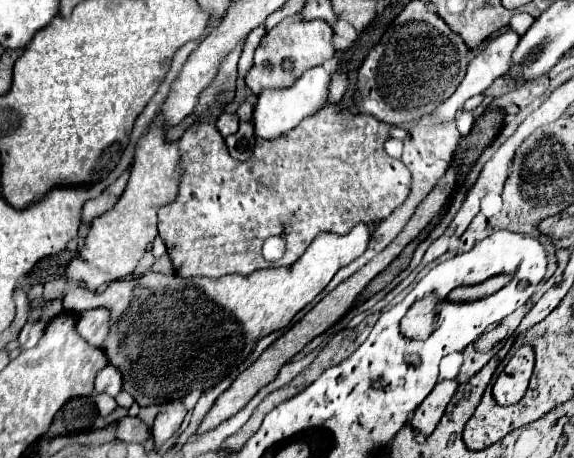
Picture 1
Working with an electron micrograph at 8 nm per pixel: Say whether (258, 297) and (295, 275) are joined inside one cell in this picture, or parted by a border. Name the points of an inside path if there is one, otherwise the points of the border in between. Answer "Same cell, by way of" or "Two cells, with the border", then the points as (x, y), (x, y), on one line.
Same cell, by way of (259, 294), (289, 282)

